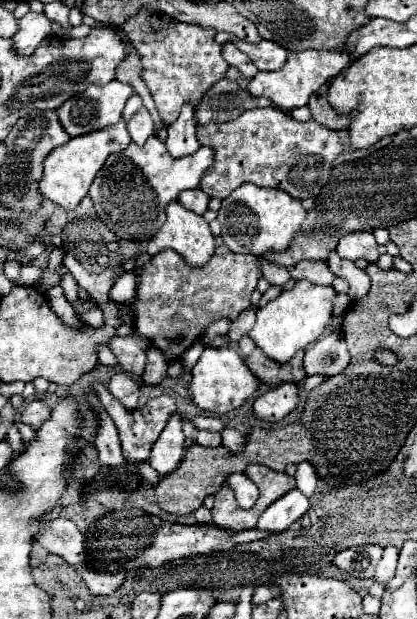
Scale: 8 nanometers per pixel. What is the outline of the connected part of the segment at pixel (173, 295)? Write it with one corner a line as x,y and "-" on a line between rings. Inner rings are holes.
225,244
217,246
215,256
209,260
209,264
201,270
189,268
173,250
161,250
157,256
153,256
143,268
137,270
137,290
135,298
129,304
123,304
129,314
133,316
135,330
145,336
155,348
159,348
167,362
177,362
185,354
187,348
191,348
209,328
211,322
227,318
237,320
239,312
251,306
251,292
255,290
259,278
261,278
261,256
251,254
233,254

